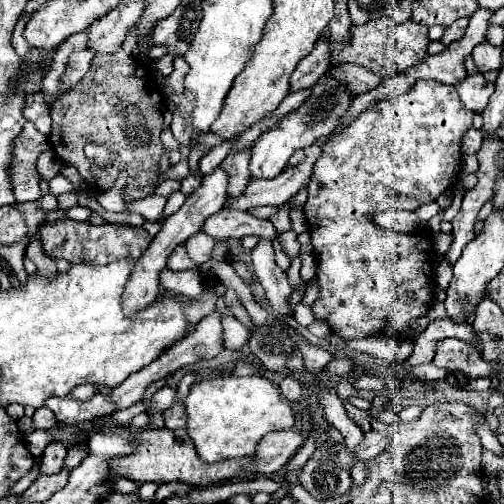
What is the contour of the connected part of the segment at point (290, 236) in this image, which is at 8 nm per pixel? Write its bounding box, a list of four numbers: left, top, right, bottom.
[277,231,299,257]

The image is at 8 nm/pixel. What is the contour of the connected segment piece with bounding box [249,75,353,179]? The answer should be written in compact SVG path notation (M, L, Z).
M323 75L313 85L311 97L297 111L293 111L287 119L283 119L275 131L267 131L259 137L259 141L251 149L251 161L249 161L251 179L277 177L287 167L287 161L289 161L289 157L293 155L295 149L305 149L311 143L315 143L319 137L333 133L339 119L343 117L343 113L347 113L347 107L351 103L351 99L353 99L353 95L347 91L347 87L339 85L329 75Z

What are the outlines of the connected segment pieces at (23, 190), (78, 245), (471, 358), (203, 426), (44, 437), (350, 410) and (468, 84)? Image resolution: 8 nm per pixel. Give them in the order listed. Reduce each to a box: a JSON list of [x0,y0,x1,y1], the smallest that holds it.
[[11,123,51,203],[39,219,147,265],[435,339,499,377],[185,375,293,463],[27,430,51,457],[343,401,371,431],[455,73,493,111]]

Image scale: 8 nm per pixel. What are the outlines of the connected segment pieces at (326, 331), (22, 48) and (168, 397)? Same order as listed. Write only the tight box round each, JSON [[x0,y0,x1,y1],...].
[[307,320,332,338],[12,14,31,59],[147,387,177,413]]

